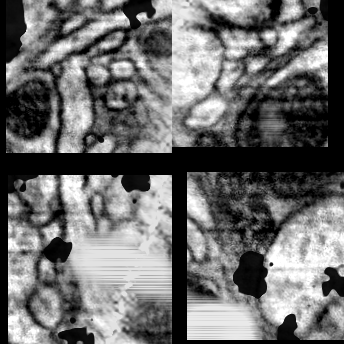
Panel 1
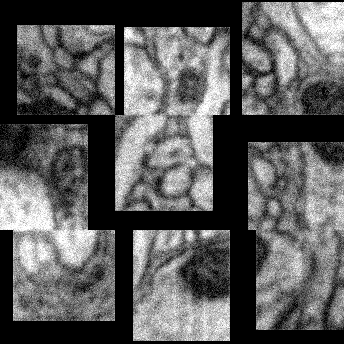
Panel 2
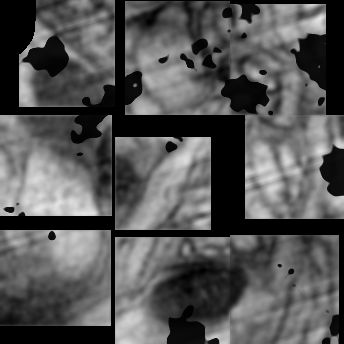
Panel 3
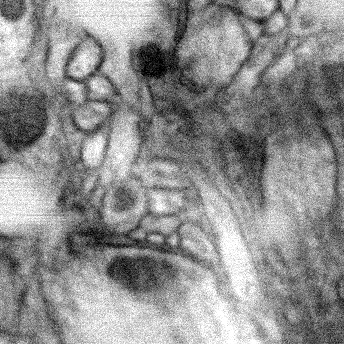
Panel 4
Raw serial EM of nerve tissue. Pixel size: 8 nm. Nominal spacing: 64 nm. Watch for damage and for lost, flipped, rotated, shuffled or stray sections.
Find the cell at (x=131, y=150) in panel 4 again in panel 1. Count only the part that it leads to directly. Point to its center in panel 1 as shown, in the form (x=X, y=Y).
(x=118, y=198)

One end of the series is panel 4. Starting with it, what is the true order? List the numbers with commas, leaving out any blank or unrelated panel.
4, 2, 3, 1

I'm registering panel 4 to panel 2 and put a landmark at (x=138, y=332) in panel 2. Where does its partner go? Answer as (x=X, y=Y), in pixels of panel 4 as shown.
(x=237, y=330)

